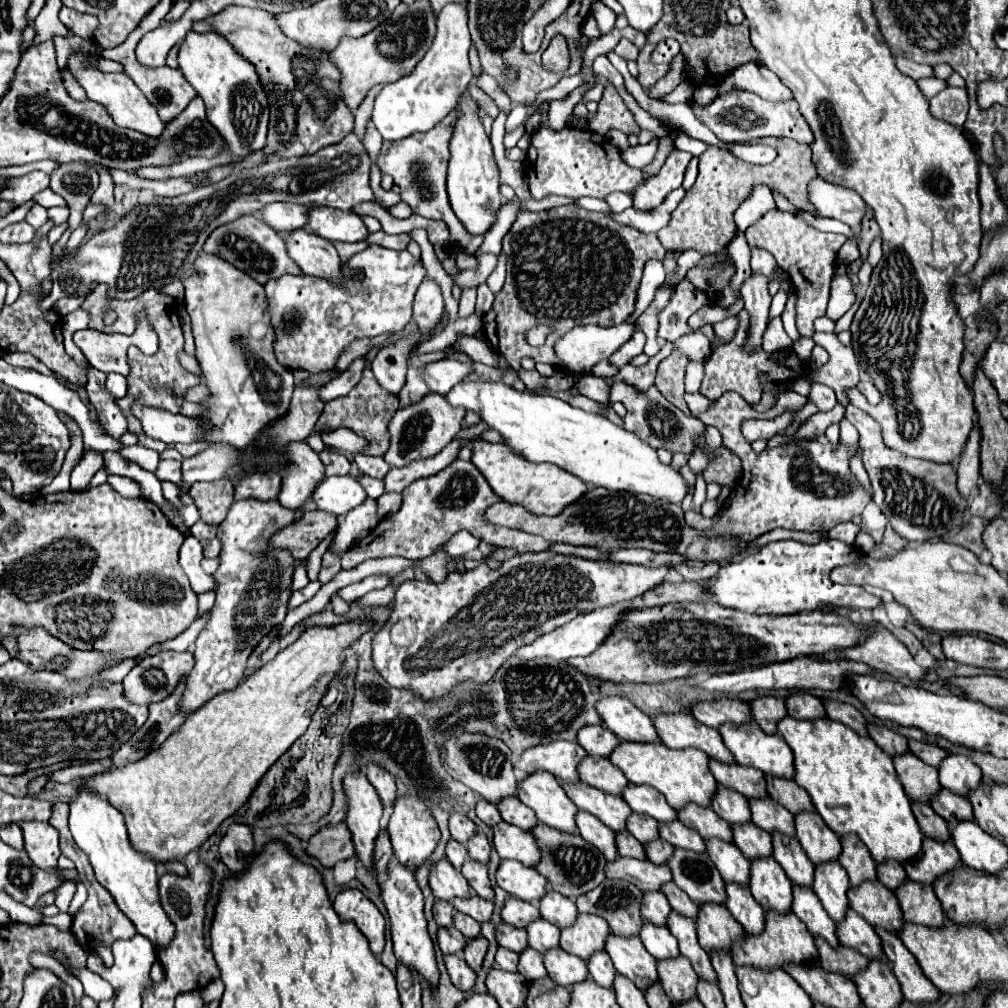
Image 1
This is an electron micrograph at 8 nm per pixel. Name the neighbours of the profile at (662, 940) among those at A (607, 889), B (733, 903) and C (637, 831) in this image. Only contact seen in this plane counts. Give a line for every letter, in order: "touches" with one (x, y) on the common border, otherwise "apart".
A: touches (641, 926)
B: apart
C: apart

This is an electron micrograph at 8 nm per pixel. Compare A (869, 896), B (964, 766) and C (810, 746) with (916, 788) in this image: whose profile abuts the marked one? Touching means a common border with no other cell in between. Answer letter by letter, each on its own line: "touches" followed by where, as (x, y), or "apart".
A: apart
B: touches (938, 777)
C: touches (899, 780)

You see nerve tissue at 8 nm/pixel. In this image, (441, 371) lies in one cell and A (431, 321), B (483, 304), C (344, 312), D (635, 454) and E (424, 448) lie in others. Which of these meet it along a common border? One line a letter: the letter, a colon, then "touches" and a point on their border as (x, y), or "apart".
A: apart
B: apart
C: apart
D: touches (455, 385)
E: touches (437, 393)

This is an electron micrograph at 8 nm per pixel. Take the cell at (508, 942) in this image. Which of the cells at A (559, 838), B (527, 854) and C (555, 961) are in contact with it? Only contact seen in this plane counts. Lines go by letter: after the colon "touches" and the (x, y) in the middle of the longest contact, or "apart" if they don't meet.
A: apart
B: apart
C: apart

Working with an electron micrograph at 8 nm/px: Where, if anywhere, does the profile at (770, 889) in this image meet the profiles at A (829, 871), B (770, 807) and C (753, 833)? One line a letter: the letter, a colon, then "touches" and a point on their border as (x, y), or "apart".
A: apart
B: apart
C: touches (760, 858)

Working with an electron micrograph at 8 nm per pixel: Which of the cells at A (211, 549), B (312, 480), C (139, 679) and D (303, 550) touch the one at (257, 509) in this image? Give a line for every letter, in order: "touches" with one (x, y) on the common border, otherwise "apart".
A: touches (221, 546)
B: touches (288, 508)
C: touches (193, 665)
D: touches (283, 547)

